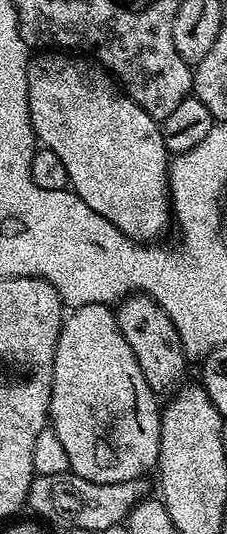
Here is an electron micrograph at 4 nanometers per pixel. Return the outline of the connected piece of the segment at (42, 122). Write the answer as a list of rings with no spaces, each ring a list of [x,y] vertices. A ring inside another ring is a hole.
[[[64,51],[37,52],[28,63],[28,106],[30,107],[32,130],[36,133],[37,142],[43,148],[54,151],[54,155],[58,155],[58,159],[62,159],[62,163],[66,163],[66,175],[71,192],[77,193],[86,203],[86,207],[98,211],[98,215],[102,215],[102,219],[110,219],[110,223],[114,223],[114,227],[118,227],[118,231],[122,231],[133,241],[152,243],[163,238],[160,236],[167,231],[168,221],[170,225],[173,215],[172,199],[168,188],[170,154],[168,148],[164,145],[164,136],[160,134],[160,125],[150,114],[142,111],[142,107],[138,107],[138,103],[134,103],[134,99],[130,99],[127,93],[99,64],[93,63],[87,56],[69,55]]]

